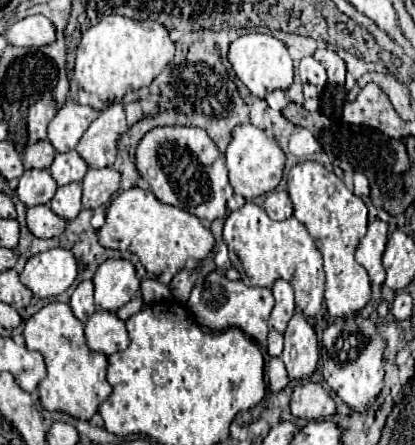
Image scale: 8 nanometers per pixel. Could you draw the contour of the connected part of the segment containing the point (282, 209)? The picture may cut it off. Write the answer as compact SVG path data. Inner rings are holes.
M270 192L264 200L264 206L266 214L272 218L272 220L286 220L292 216L292 202L288 198L286 192Z

